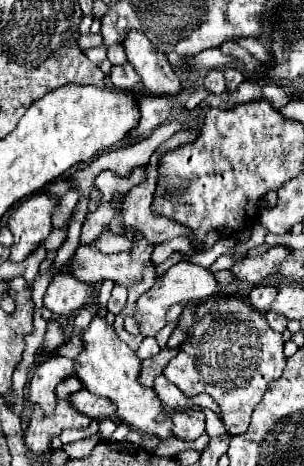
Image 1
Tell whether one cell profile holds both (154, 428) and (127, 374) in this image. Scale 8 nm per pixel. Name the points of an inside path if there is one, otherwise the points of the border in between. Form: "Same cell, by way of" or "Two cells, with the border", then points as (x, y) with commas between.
Same cell, by way of (133, 400)

